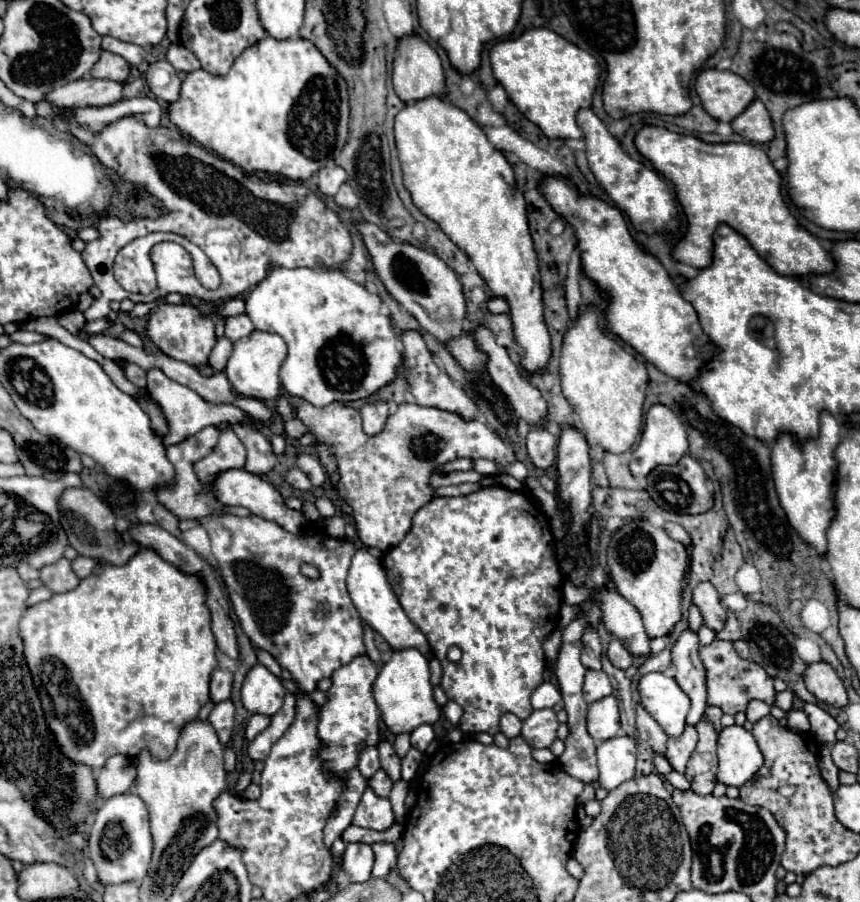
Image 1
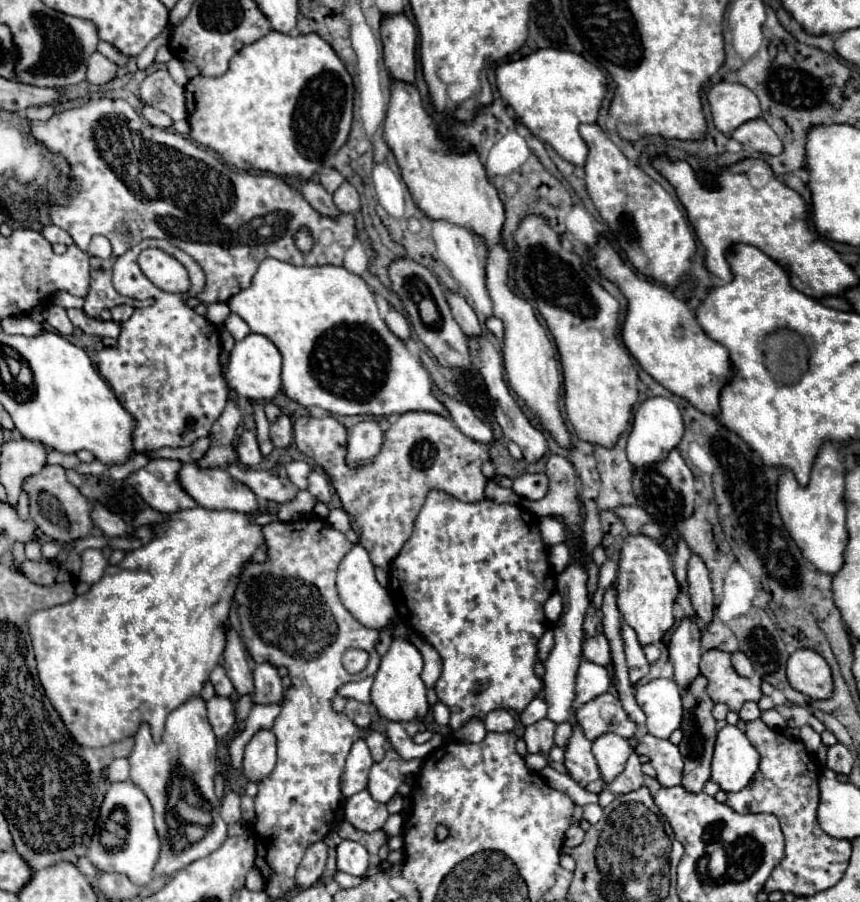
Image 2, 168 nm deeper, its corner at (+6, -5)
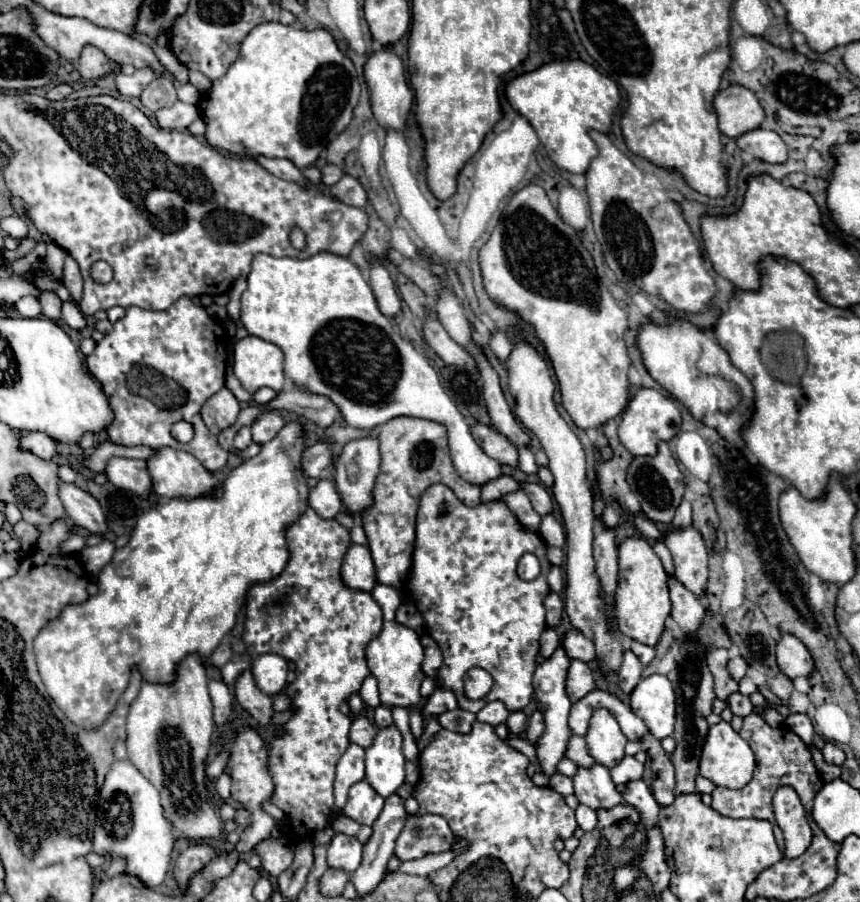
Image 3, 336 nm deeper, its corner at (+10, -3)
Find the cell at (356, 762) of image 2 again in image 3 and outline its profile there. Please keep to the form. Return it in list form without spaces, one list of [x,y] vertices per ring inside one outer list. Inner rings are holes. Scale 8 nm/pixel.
[[[351,743],[337,763],[337,775],[335,775],[335,783],[333,783],[337,811],[341,811],[345,807],[349,787],[363,779],[365,779],[365,749],[357,743]]]

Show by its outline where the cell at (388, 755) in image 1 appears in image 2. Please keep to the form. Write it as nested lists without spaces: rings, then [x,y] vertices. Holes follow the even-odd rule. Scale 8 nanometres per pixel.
[[[369,731],[365,735],[365,743],[369,745],[369,751],[371,751],[371,755],[373,755],[375,761],[381,761],[381,757],[385,755],[385,751],[391,747],[389,739],[385,735],[377,733],[377,731]]]

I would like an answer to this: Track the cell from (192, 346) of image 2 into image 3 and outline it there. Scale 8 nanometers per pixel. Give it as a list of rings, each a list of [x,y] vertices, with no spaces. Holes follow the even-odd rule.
[[[175,303],[165,311],[149,311],[139,307],[127,307],[123,319],[113,325],[113,331],[107,333],[95,347],[95,351],[85,359],[89,373],[101,383],[105,395],[109,397],[115,419],[107,429],[109,439],[117,445],[135,447],[173,447],[177,451],[187,451],[197,457],[205,469],[221,471],[227,465],[227,451],[217,445],[217,437],[209,433],[201,419],[201,407],[205,401],[215,395],[225,385],[225,359],[227,359],[227,343],[229,335],[223,333],[223,327],[205,313],[203,307],[193,305],[193,313],[189,313],[191,305],[175,307]],[[179,419],[193,423],[195,437],[191,443],[181,445],[171,437],[171,425]]]

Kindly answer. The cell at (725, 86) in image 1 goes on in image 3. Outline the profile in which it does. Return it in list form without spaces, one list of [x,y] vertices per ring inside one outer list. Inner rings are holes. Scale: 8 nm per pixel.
[[[731,85],[715,95],[715,113],[719,119],[719,131],[727,137],[737,137],[753,127],[759,127],[765,119],[757,97],[741,87]]]

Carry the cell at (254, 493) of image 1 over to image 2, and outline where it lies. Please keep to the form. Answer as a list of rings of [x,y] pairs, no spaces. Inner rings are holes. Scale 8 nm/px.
[[[183,463],[177,473],[179,485],[205,509],[229,509],[251,513],[261,507],[257,495],[233,479],[225,469],[199,469],[197,463]]]

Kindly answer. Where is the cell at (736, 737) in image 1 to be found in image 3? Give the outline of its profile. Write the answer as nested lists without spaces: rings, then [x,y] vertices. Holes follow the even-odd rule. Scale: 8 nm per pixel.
[[[725,721],[711,725],[703,753],[701,753],[701,763],[699,763],[699,773],[713,781],[715,785],[727,787],[727,789],[741,789],[751,781],[751,775],[755,771],[755,757],[751,747],[741,739],[741,735],[737,731],[733,731],[733,727]]]

